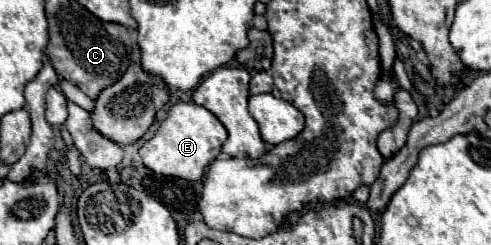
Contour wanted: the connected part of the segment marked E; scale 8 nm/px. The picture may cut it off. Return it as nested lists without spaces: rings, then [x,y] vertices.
[[[175,103],[169,109],[155,137],[145,145],[141,145],[139,155],[143,165],[153,173],[167,177],[181,177],[187,181],[199,181],[205,173],[205,167],[219,157],[225,139],[227,129],[209,109],[197,103]]]

